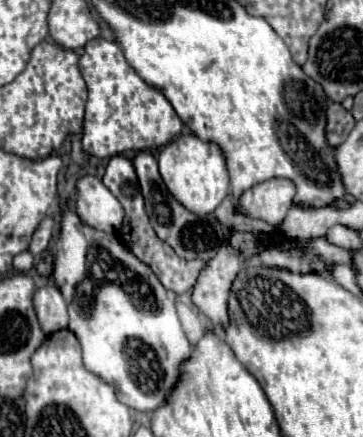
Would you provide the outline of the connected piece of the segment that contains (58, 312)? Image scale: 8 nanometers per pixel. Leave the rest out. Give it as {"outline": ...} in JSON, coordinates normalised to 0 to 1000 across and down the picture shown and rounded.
{"outline":[[[124,652],[113,661],[96,661],[91,703],[102,712],[124,767],[185,753],[185,693],[152,652]]]}

